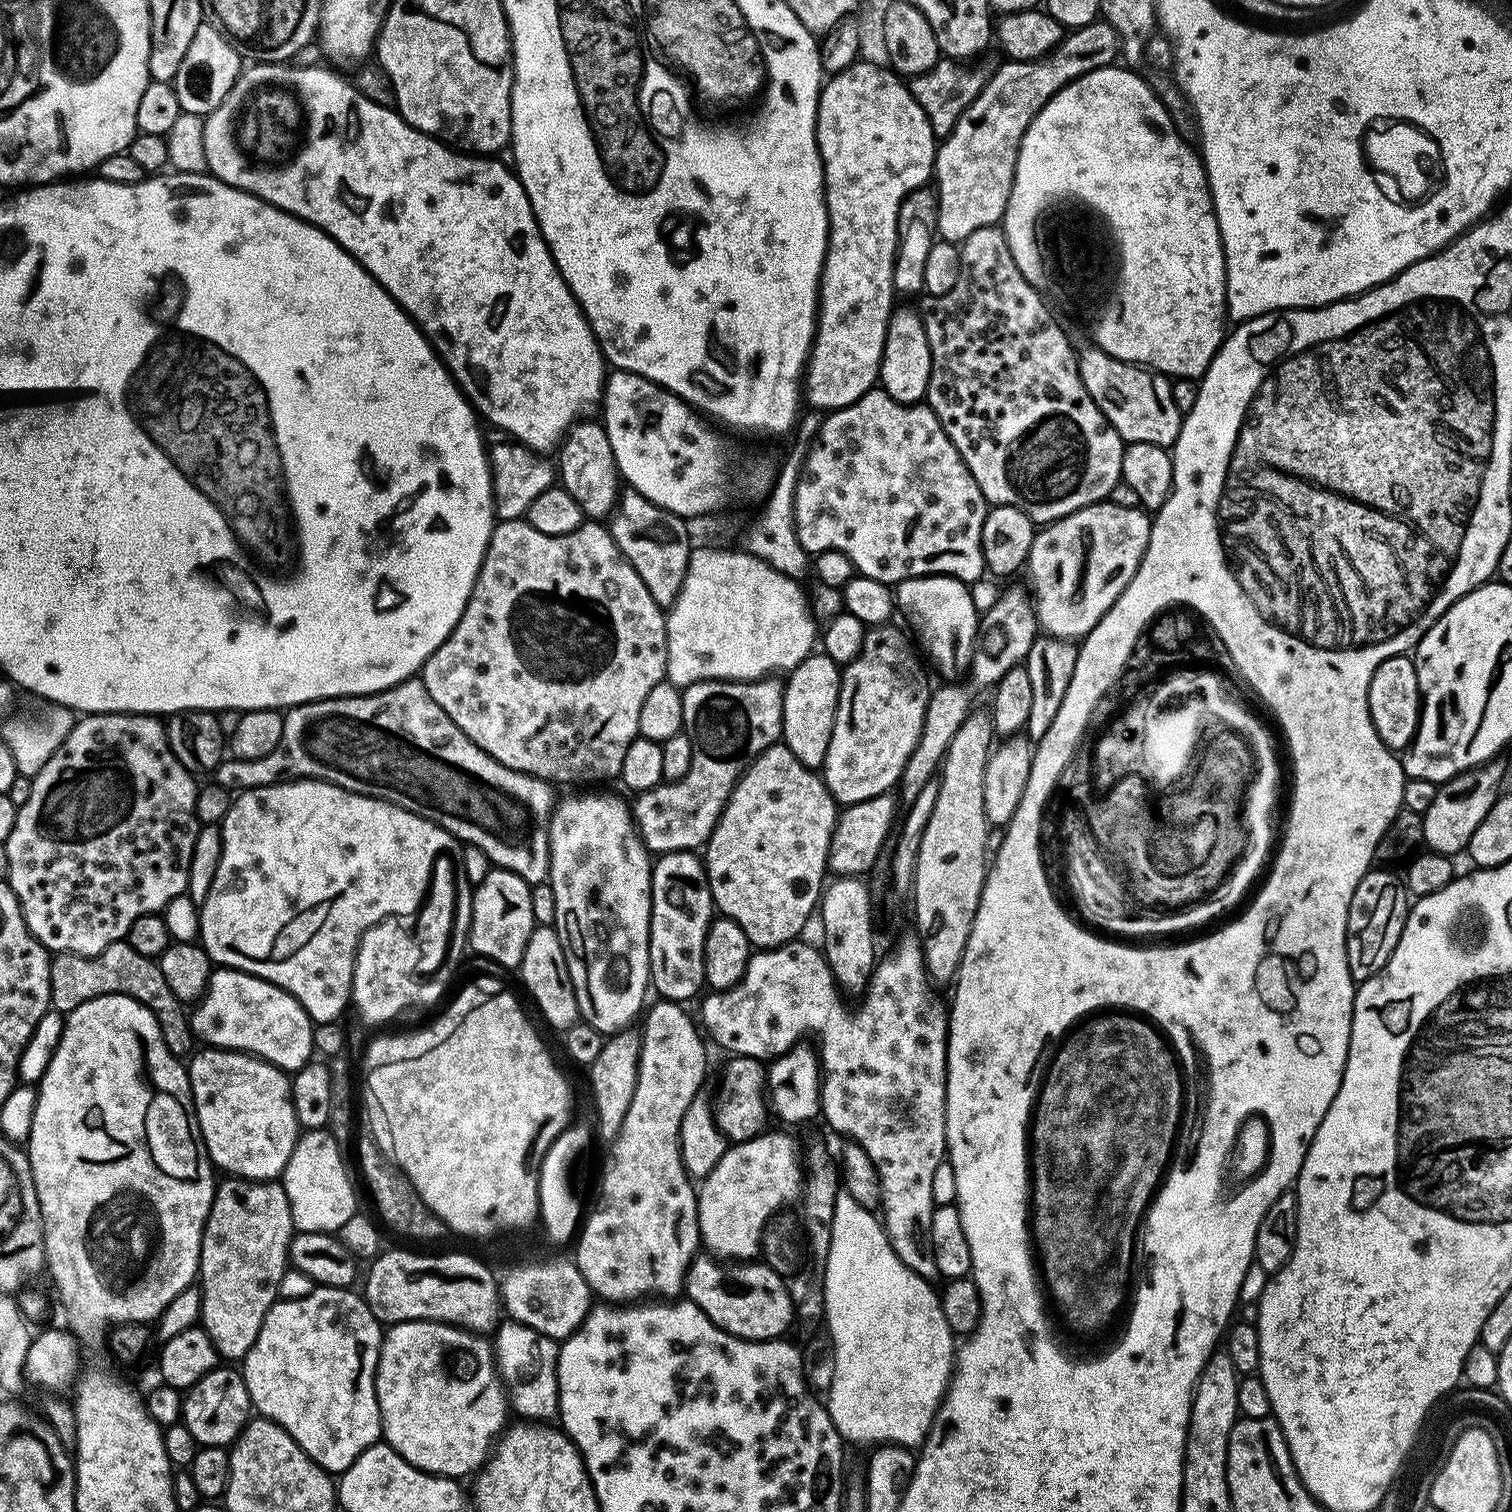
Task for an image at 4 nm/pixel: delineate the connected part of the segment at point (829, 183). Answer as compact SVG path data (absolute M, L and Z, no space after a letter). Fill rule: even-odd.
M857 62L846 70L827 77L820 90L820 101L816 107L816 144L820 147L820 160L824 164L824 200L828 204L828 253L824 259L824 269L820 275L820 295L818 297L818 319L816 336L812 340L812 351L808 354L806 371L802 377L802 392L813 409L835 410L850 406L862 394L871 392L880 375L880 359L884 356L884 339L888 329L888 319L892 317L894 289L892 287L892 271L896 261L896 223L900 203L916 188L925 187L933 179L936 163L938 138L932 133L930 122L912 97L912 89L891 67L879 68L876 64Z

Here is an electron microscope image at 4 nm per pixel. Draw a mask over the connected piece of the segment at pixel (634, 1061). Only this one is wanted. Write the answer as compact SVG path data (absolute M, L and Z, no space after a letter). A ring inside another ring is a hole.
M625 1030L607 1037L602 1046L602 1054L594 1058L587 1069L588 1088L592 1091L592 1104L596 1107L595 1131L605 1142L615 1140L626 1122L626 1110L630 1110L630 1101L634 1099L634 1086L638 1086L638 1058L640 1057L640 1033Z

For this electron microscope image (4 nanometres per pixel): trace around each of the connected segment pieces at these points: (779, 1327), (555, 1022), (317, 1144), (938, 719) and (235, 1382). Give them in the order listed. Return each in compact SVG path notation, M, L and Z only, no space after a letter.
M711 1254L697 1255L688 1268L688 1276L684 1279L684 1292L687 1299L697 1304L722 1330L731 1336L743 1340L778 1340L785 1335L788 1327L794 1324L794 1301L784 1285L785 1277L763 1262L725 1262Z
M533 927L530 938L526 942L526 954L522 954L518 975L524 979L533 1002L540 1007L540 1012L550 1027L566 1030L577 1024L580 1020L578 1002L574 994L574 986L570 982L570 970L566 966L566 954L562 950L562 942L558 938L555 927Z
M307 1129L296 1140L282 1183L290 1198L297 1231L335 1233L357 1214L356 1192L342 1155L343 1149L327 1129Z
M944 682L941 685L937 692L935 689L929 695L926 718L922 722L922 734L918 738L918 746L914 746L914 754L910 754L910 758L900 775L898 796L905 805L912 804L914 798L918 798L918 794L922 794L922 786L926 786L926 782L937 779L950 741L953 740L958 726L962 726L962 722L966 722L968 713L974 708L972 696L963 688L963 683Z
M218 1366L210 1370L192 1388L183 1393L184 1414L182 1423L190 1434L194 1434L197 1445L205 1448L230 1446L240 1437L240 1432L248 1425L254 1409L250 1390L246 1390L243 1371L236 1372L232 1366Z

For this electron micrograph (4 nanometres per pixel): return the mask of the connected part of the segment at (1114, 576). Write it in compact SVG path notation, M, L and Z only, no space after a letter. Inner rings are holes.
M1111 502L1079 508L1061 520L1043 525L1032 539L1026 563L1026 573L1028 572L1026 584L1036 609L1037 625L1047 635L1054 636L1057 640L1076 642L1087 636L1088 632L1094 630L1097 622L1104 617L1106 610L1114 606L1122 590L1126 590L1130 578L1134 578L1144 557L1146 546L1150 542L1151 529L1152 522L1145 509L1139 506L1127 508Z

